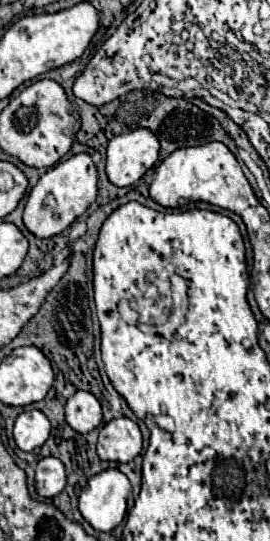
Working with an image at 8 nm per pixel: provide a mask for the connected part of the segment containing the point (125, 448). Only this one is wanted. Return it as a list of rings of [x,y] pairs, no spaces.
[[[118,417],[108,421],[98,437],[98,455],[104,461],[128,463],[142,451],[140,427],[128,419]]]

